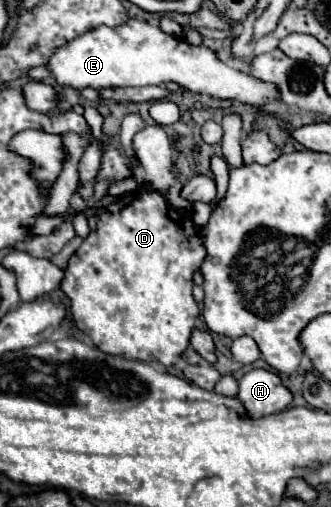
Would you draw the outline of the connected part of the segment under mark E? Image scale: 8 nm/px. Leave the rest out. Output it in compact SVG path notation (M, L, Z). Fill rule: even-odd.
M134 17L128 19L124 25L102 25L68 41L68 45L56 49L46 67L58 85L68 85L74 89L144 87L172 81L198 95L242 101L256 107L262 107L266 101L280 101L280 89L276 89L276 85L228 67L206 45L194 47L184 39L164 33L158 25Z

